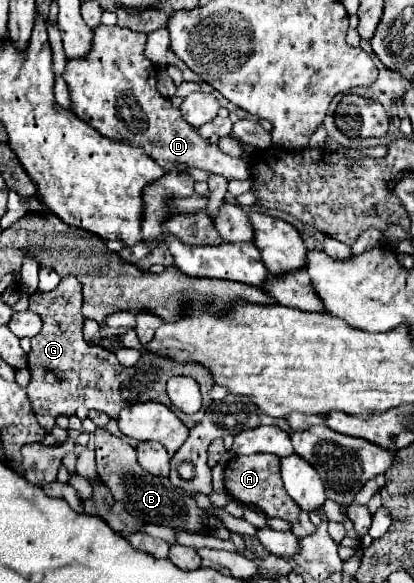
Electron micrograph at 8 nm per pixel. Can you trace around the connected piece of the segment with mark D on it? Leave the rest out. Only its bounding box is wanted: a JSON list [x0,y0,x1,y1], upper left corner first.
[63,25,251,179]

